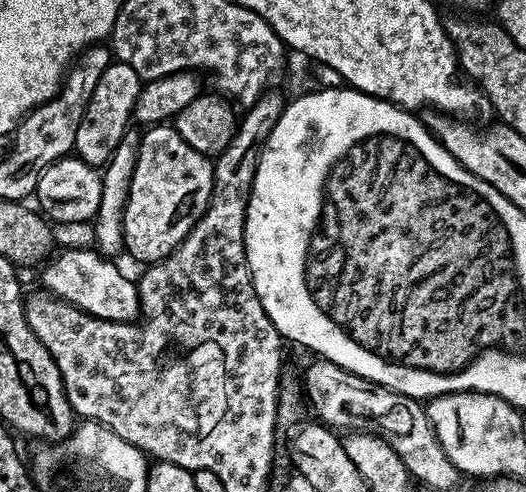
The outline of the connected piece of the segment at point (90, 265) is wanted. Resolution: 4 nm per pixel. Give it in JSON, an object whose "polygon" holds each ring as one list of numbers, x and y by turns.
{"polygon":[[96,248,65,249,52,259,44,262,45,270,41,273,44,292,58,301,66,301,83,313,90,313,104,321,124,321,133,323,141,313,141,297,137,293,138,282,133,281,120,269,116,260,97,252]]}

